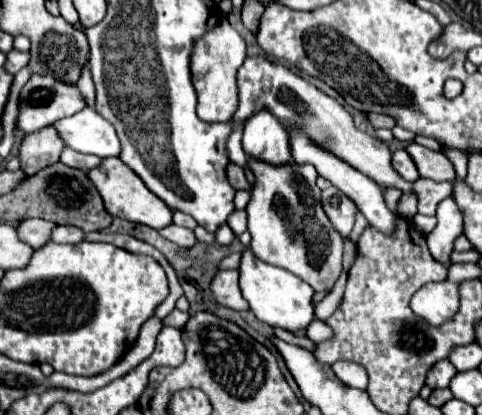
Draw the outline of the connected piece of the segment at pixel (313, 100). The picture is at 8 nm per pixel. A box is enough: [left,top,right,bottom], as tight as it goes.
[232,56,452,216]

